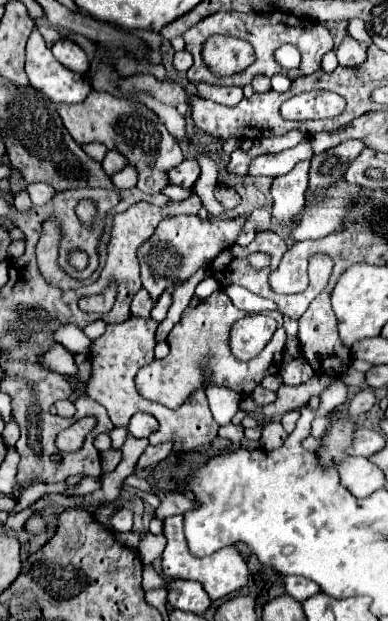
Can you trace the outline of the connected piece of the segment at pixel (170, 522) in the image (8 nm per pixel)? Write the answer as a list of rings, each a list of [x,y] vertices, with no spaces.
[[[170,516],[170,518],[164,520],[164,536],[168,538],[166,550],[162,554],[162,572],[164,572],[166,578],[196,580],[196,582],[200,582],[204,586],[210,600],[224,598],[224,596],[232,594],[234,590],[248,584],[246,562],[244,562],[244,558],[238,554],[238,550],[234,546],[220,548],[218,552],[214,552],[212,556],[206,556],[206,558],[192,558],[192,554],[188,552],[188,546],[186,546],[186,538],[184,538],[182,516]]]

